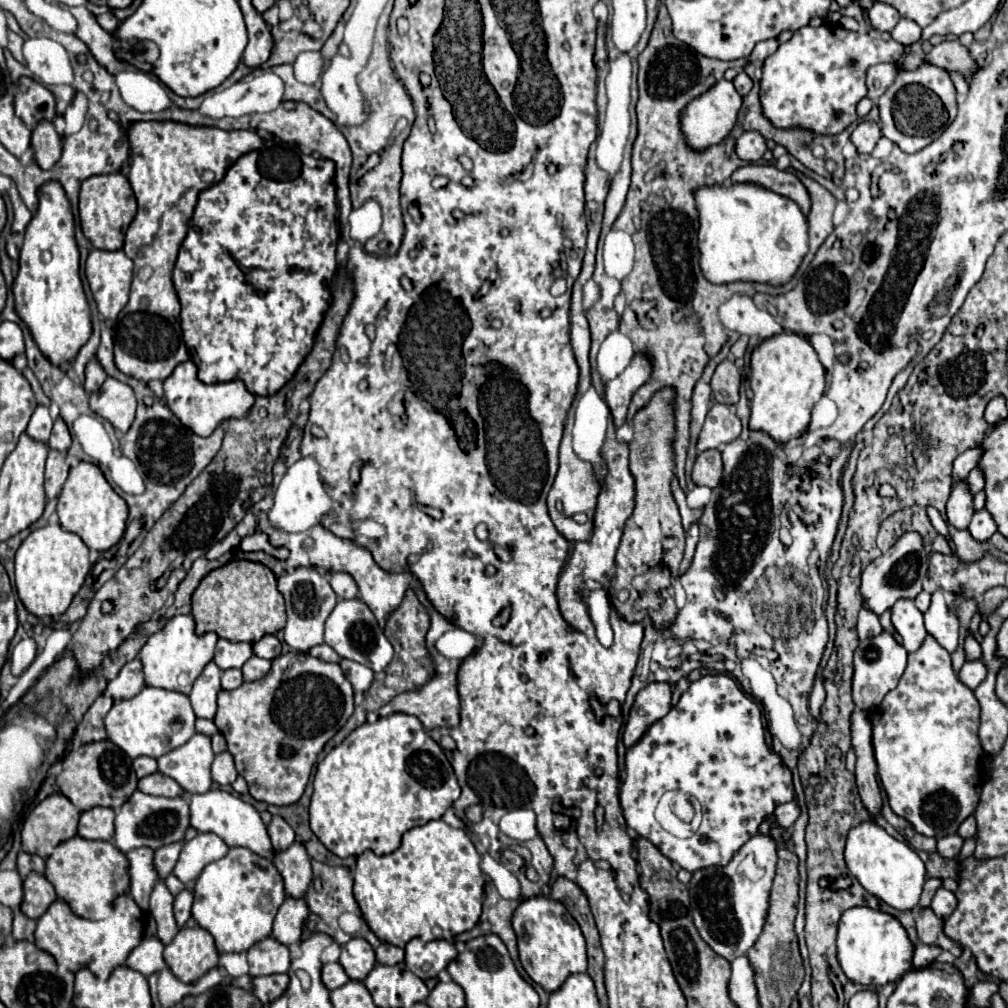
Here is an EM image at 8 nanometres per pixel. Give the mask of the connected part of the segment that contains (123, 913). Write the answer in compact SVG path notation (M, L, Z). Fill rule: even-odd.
M120 896L114 902L114 910L102 920L84 920L72 914L66 902L56 900L46 914L38 920L36 928L36 946L54 956L58 964L64 964L70 972L80 968L90 968L96 978L106 980L110 972L124 964L126 956L136 948L144 938L144 916L132 896Z

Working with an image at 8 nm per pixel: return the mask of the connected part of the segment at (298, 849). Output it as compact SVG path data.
M294 842L288 850L276 852L274 866L284 878L286 894L292 898L304 898L308 884L312 884L312 866L306 848Z

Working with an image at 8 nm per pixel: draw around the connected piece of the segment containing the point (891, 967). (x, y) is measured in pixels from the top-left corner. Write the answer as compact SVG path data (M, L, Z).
M866 906L848 908L838 924L838 962L842 972L848 976L850 982L860 986L884 986L900 980L904 972L912 970L912 952L914 946L908 940L906 930L902 924L884 914L880 910L872 910Z

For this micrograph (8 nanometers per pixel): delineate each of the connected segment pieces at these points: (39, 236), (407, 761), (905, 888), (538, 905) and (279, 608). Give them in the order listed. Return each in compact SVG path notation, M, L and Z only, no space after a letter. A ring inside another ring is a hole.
M48 182L40 188L40 206L24 234L20 270L14 278L12 292L16 314L30 328L40 352L44 352L44 356L56 366L72 362L88 342L92 322L80 280L80 252L74 238L74 216L70 202L64 196L64 188L60 188L58 182ZM42 252L50 252L52 258L44 262Z
M390 714L374 724L366 722L350 732L350 736L330 750L316 768L314 794L310 802L310 828L318 840L336 856L360 856L366 850L374 854L390 854L400 846L402 834L414 826L442 818L442 814L458 800L460 786L444 750L424 732L420 720L408 714Z
M868 820L848 832L844 856L848 870L852 872L852 876L856 876L866 892L896 910L918 908L918 900L926 882L926 870L920 856L906 842L892 838L882 826Z
M544 896L524 900L514 912L512 926L518 936L518 952L520 952L522 968L548 994L560 990L570 974L586 972L584 936L578 924L574 924L568 918L568 910L564 908L564 904Z
M232 560L206 578L192 594L192 616L196 622L196 634L216 632L230 642L254 644L266 634L276 634L286 624L284 598L276 588L276 576L260 562Z

